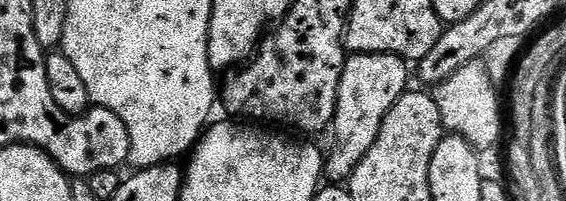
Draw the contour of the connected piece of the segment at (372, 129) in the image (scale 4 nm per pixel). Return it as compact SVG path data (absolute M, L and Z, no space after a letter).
M350 54L347 57L340 76L336 112L332 123L334 143L330 146L330 154L328 150L324 158L324 178L327 183L345 183L352 176L352 172L356 172L360 160L364 160L368 148L372 148L372 144L376 144L376 136L380 136L384 116L388 116L392 104L396 104L396 100L400 100L400 96L408 89L406 81L412 78L412 74L411 71L409 74L406 69L408 69L406 59L397 58L395 54Z

